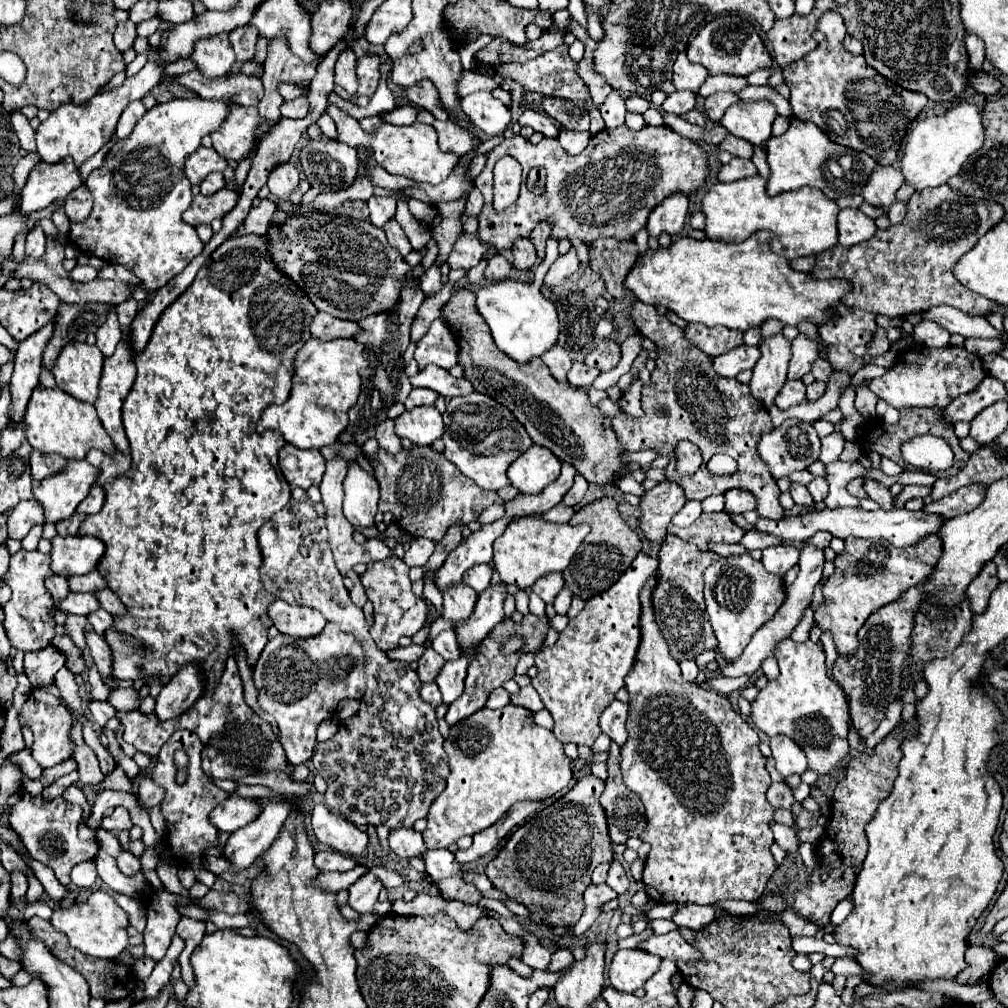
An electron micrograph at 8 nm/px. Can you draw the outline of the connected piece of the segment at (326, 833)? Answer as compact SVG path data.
M324 803L314 807L312 829L320 843L336 849L342 855L360 855L368 843L368 835L364 831L326 809Z

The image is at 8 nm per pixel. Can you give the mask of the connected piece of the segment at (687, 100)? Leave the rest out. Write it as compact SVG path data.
M674 91L662 103L662 111L674 113L674 115L682 115L682 113L694 109L694 105L696 105L696 95L694 93L690 93L690 91Z

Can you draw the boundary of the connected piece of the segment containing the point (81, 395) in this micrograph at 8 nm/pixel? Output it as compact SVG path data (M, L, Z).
M72 341L60 351L52 375L62 391L84 403L94 403L98 397L102 365L104 357L96 345Z

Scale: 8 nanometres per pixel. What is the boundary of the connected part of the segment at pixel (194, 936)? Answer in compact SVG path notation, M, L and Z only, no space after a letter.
M184 917L184 919L180 919L180 925L178 925L176 933L178 933L178 935L184 939L184 943L186 943L184 951L182 951L180 957L178 957L178 961L180 961L180 965L182 965L182 979L184 979L188 985L192 985L194 979L192 979L192 969L190 969L188 959L190 959L194 947L202 941L202 937L204 937L204 933L206 933L206 925L204 925L204 921L196 921L196 919Z

